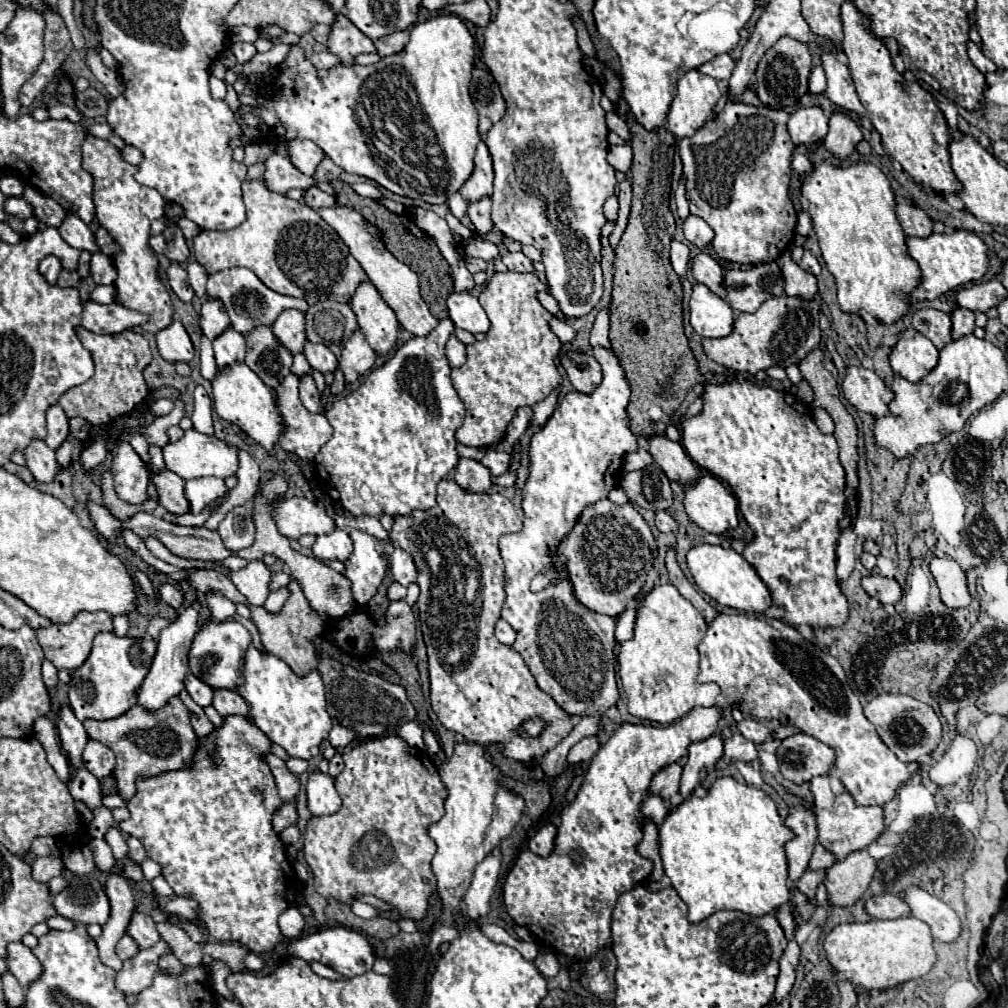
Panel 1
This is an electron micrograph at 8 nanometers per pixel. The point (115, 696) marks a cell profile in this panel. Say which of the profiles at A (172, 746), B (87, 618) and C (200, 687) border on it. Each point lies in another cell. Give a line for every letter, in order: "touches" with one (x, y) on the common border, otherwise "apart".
A: touches (111, 717)
B: touches (91, 648)
C: apart

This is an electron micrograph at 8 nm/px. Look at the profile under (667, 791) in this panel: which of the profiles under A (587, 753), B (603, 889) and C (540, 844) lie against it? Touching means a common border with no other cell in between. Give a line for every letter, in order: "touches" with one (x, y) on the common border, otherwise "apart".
A: apart
B: touches (659, 771)
C: apart

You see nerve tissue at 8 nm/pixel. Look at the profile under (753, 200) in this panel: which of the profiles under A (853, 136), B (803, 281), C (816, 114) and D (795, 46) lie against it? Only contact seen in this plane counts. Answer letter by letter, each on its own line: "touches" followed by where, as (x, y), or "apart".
A: apart
B: touches (782, 253)
C: touches (788, 130)
D: touches (775, 107)

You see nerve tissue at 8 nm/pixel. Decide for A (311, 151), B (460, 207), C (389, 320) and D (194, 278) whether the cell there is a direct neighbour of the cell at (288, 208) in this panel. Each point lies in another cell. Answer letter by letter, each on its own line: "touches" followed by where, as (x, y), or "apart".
A: apart
B: apart
C: touches (356, 288)
D: touches (202, 266)

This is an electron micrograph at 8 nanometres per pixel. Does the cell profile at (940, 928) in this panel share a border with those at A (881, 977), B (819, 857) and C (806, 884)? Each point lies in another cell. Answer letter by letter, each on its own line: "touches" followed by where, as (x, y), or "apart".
A: touches (924, 923)
B: apart
C: apart

